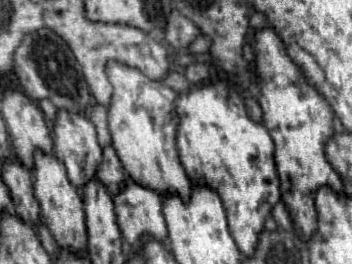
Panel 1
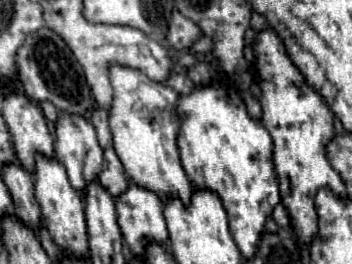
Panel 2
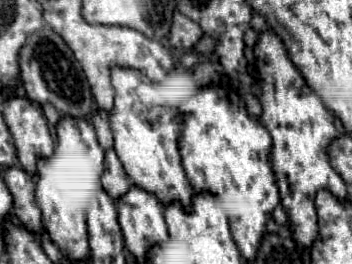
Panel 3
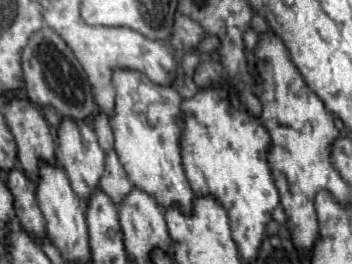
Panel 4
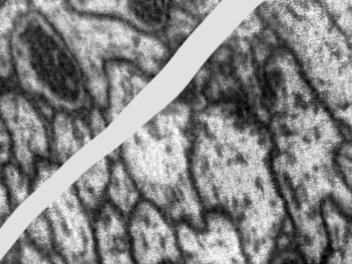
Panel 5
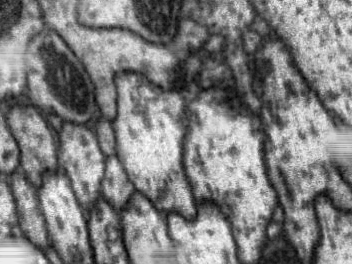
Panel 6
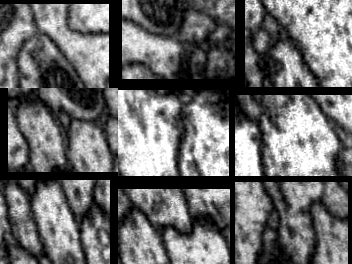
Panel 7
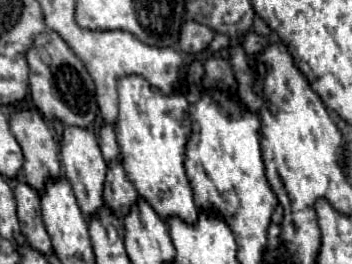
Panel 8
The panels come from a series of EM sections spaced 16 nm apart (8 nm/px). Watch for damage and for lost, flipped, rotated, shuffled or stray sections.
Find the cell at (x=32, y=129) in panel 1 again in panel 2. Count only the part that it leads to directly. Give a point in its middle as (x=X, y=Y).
(x=25, y=119)

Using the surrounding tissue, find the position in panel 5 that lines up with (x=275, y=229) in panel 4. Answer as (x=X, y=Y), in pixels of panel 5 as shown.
(x=285, y=241)

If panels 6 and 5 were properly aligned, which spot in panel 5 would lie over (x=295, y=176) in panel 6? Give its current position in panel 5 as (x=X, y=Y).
(x=299, y=182)

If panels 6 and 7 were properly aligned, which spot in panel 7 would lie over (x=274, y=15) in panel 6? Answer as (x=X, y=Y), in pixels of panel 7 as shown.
(x=284, y=14)

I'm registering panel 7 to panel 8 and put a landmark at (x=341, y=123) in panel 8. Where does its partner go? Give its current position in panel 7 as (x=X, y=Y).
(x=340, y=130)

